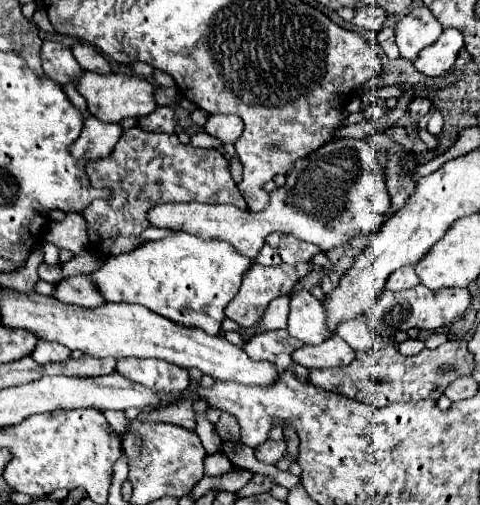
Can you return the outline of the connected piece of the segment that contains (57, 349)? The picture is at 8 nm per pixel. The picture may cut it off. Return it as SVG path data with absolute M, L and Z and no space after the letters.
M39 341L31 357L35 357L37 363L57 363L57 361L65 361L67 357L71 357L71 351L67 351L67 347L59 343L55 345L55 343Z

